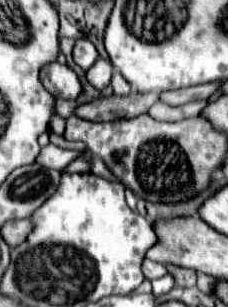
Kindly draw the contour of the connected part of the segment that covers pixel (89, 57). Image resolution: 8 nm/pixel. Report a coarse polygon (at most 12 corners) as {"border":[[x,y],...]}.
{"border":[[76,40],[72,58],[82,70],[96,62],[98,52],[90,40]]}

